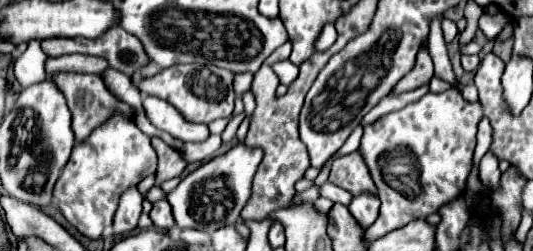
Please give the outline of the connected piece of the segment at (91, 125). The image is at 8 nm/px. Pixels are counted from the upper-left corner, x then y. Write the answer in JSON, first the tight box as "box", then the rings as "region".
{"box":[51,72,137,142],"region":[[[55,72],[51,76],[53,84],[63,92],[63,96],[67,98],[67,106],[73,114],[73,132],[75,132],[75,142],[85,142],[89,138],[89,134],[99,128],[103,122],[107,122],[109,118],[113,118],[115,114],[121,114],[125,118],[135,118],[137,112],[133,106],[121,102],[119,98],[115,98],[109,88],[105,86],[103,78],[97,74],[75,74],[75,72]]]}

